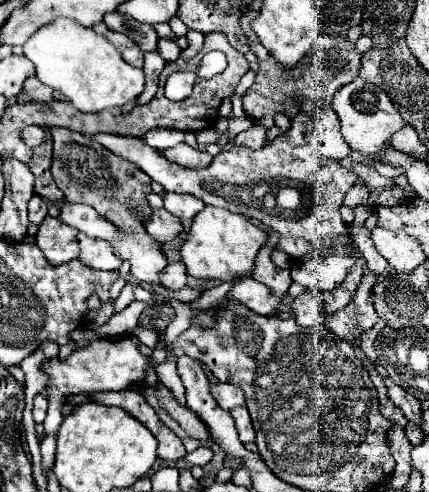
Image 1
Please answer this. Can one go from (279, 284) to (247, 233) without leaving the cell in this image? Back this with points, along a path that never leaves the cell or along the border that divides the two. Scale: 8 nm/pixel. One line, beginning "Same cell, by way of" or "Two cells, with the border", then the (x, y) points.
Two cells, with the border (252, 277), (255, 271), (255, 258), (258, 257), (259, 250), (261, 250), (261, 248), (269, 240), (271, 240)

